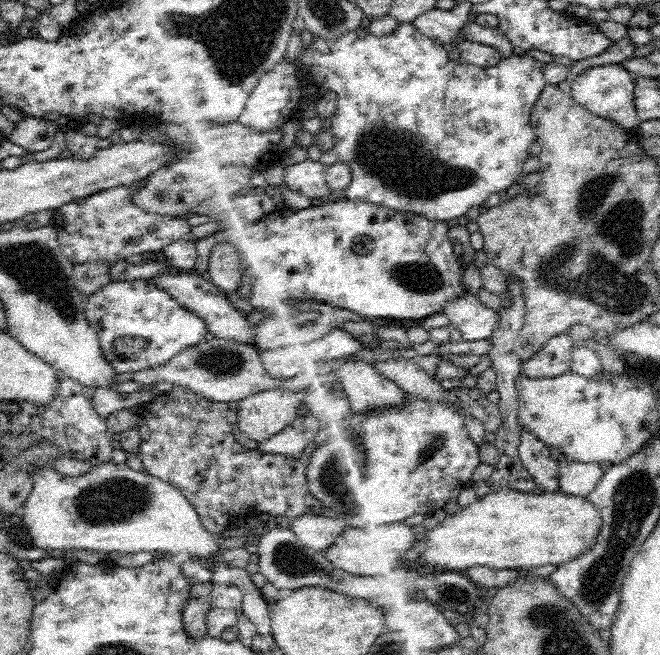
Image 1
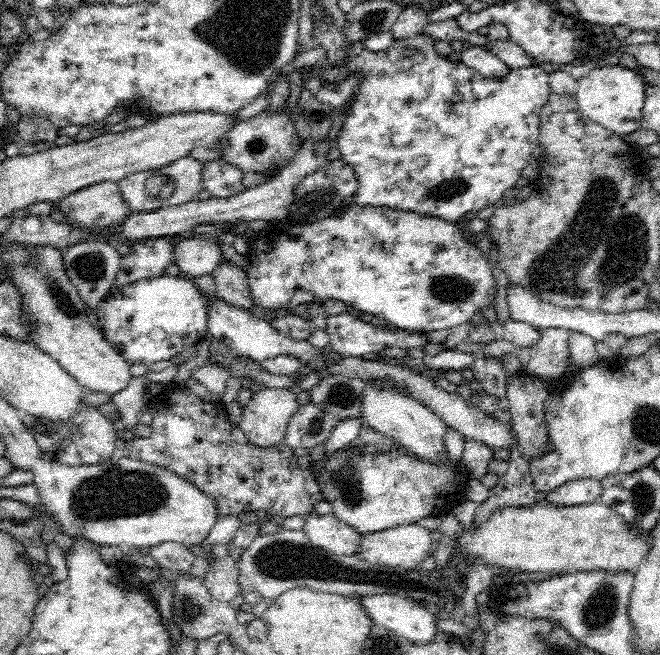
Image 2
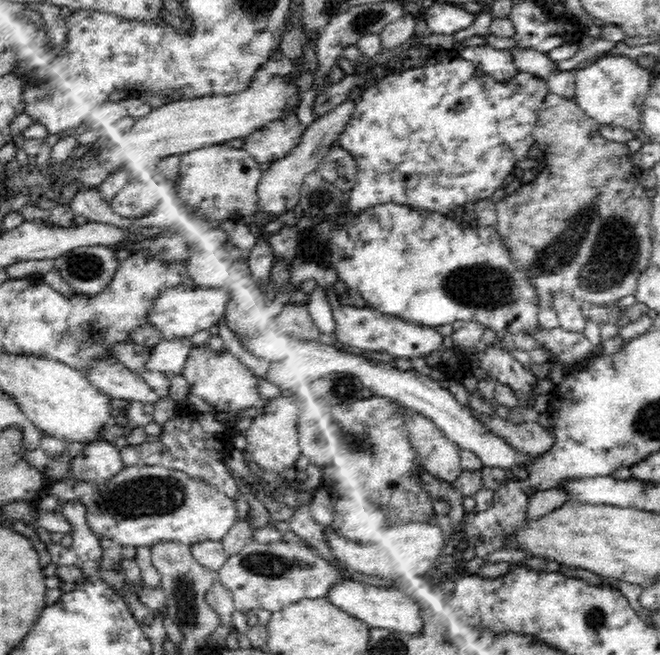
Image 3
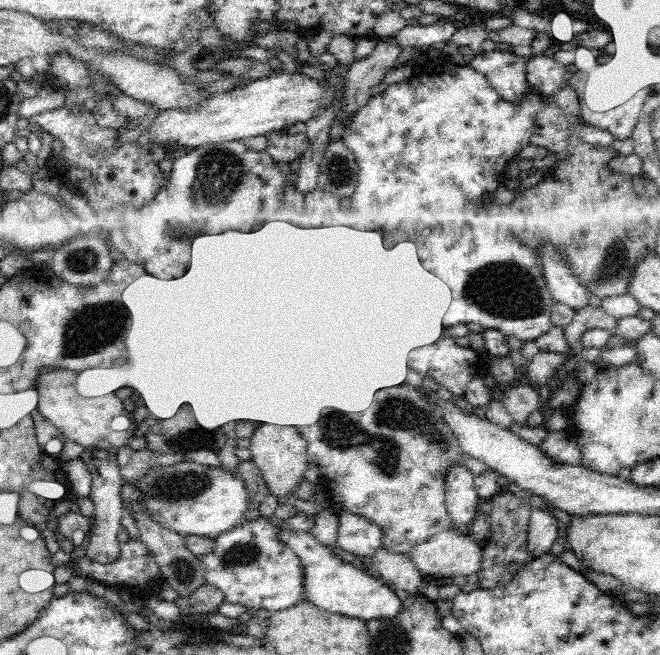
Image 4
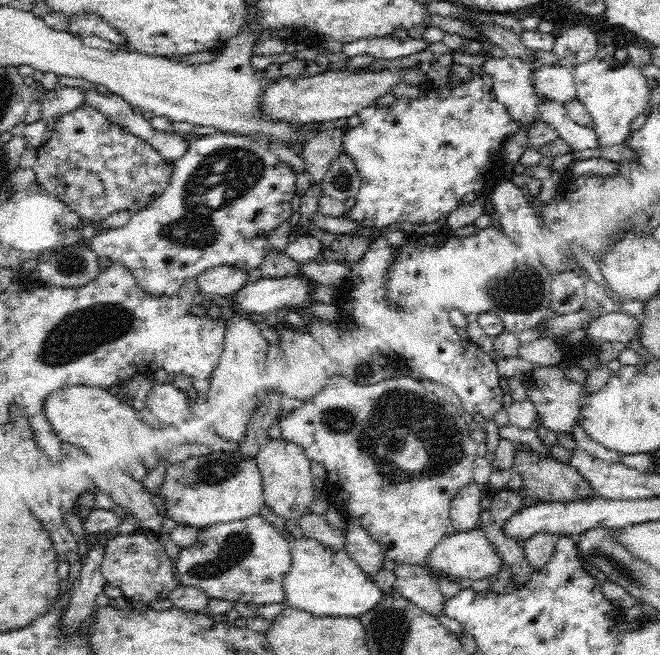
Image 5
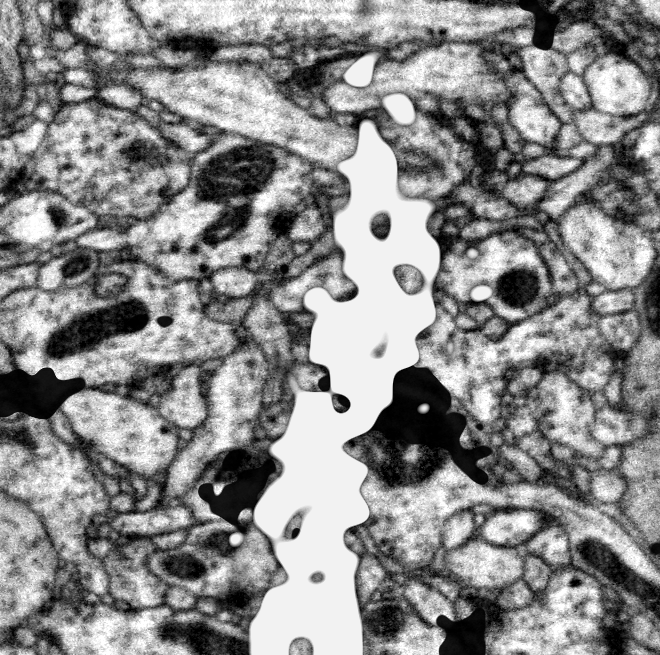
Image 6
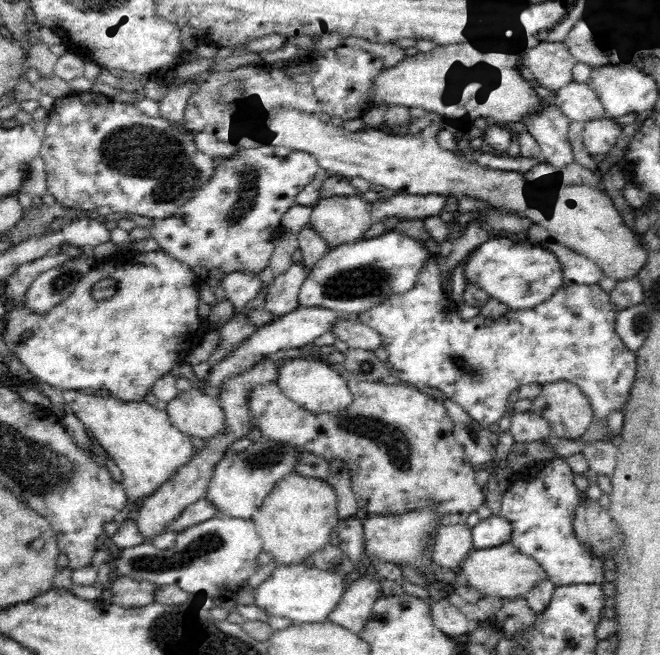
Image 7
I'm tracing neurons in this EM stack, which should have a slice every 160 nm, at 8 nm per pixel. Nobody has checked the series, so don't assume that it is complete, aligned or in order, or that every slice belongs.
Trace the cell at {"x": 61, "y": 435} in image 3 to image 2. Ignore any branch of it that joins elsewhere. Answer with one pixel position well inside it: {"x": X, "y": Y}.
{"x": 33, "y": 383}

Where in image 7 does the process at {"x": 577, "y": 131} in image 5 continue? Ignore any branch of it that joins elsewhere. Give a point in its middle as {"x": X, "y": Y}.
{"x": 552, "y": 63}

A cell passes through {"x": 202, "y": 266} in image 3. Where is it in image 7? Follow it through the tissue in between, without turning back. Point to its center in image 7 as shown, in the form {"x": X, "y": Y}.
{"x": 240, "y": 286}

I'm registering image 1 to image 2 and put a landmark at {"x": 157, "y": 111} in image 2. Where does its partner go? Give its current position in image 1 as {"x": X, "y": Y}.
{"x": 160, "y": 117}

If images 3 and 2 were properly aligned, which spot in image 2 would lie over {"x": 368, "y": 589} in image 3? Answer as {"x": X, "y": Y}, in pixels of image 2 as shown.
{"x": 365, "y": 585}

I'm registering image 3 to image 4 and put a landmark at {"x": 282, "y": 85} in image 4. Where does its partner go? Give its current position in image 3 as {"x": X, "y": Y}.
{"x": 284, "y": 80}

